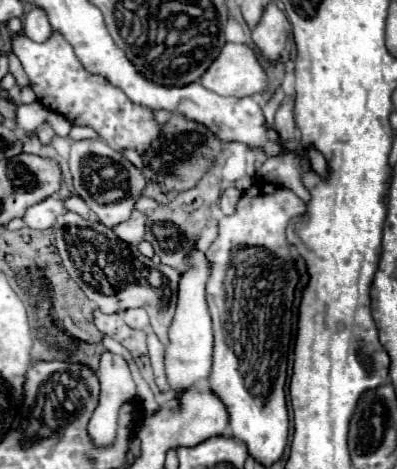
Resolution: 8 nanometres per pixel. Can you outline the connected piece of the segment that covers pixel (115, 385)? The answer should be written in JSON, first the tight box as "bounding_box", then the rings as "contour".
{"bounding_box":[87,352,135,448],"contour":[[[105,352],[101,356],[101,364],[99,364],[99,370],[97,370],[97,378],[99,378],[99,384],[101,384],[101,394],[99,394],[99,404],[97,404],[91,420],[89,420],[87,434],[89,434],[91,442],[93,442],[93,446],[107,448],[107,446],[113,444],[113,440],[117,436],[117,416],[119,416],[119,408],[135,398],[135,382],[131,378],[131,372],[129,372],[127,362],[121,356],[115,356],[111,352]]]}

